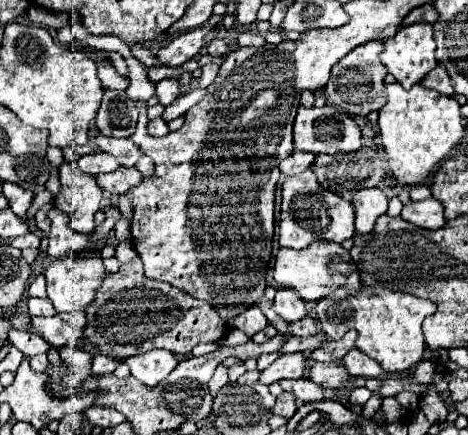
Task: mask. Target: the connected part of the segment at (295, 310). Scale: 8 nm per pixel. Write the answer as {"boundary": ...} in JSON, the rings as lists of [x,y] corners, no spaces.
{"boundary":[[[279,288],[279,290],[277,290],[275,300],[273,300],[273,308],[275,308],[275,312],[277,312],[283,320],[287,320],[287,322],[301,320],[301,318],[307,314],[305,300],[299,298],[291,288]]]}

